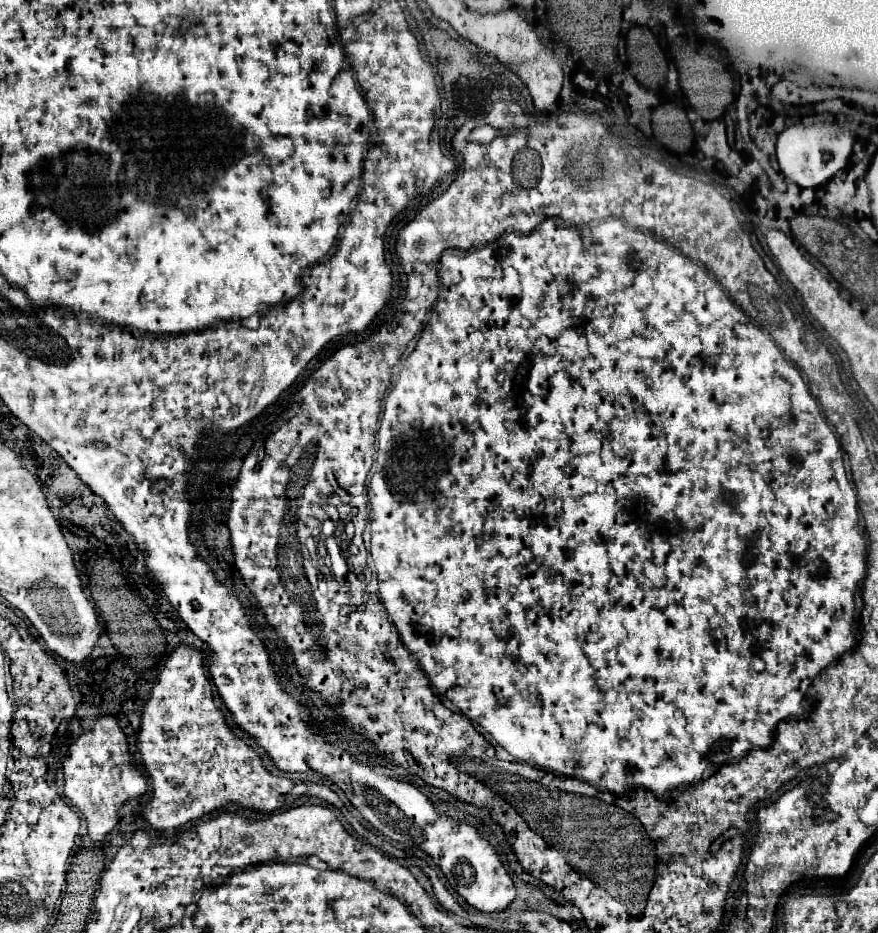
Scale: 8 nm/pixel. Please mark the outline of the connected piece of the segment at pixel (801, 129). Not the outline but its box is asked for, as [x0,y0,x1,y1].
[777,123,853,189]

